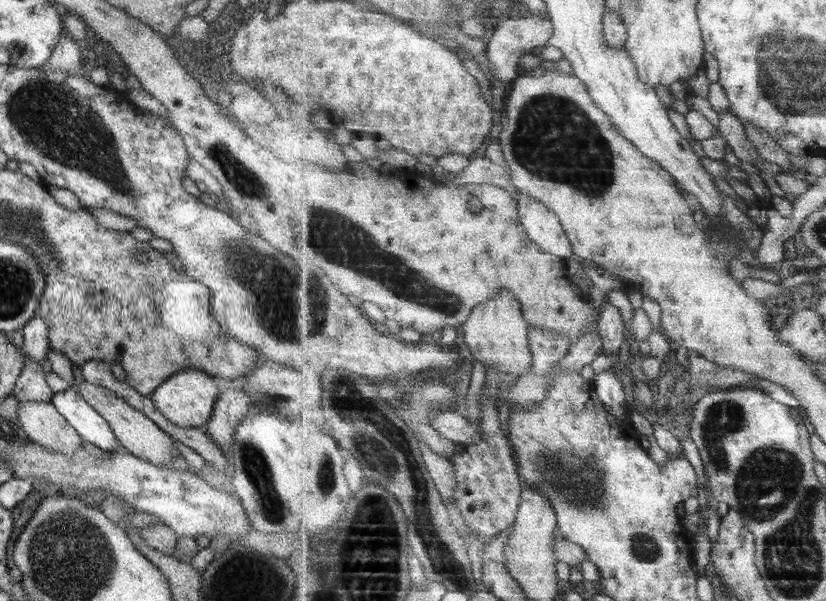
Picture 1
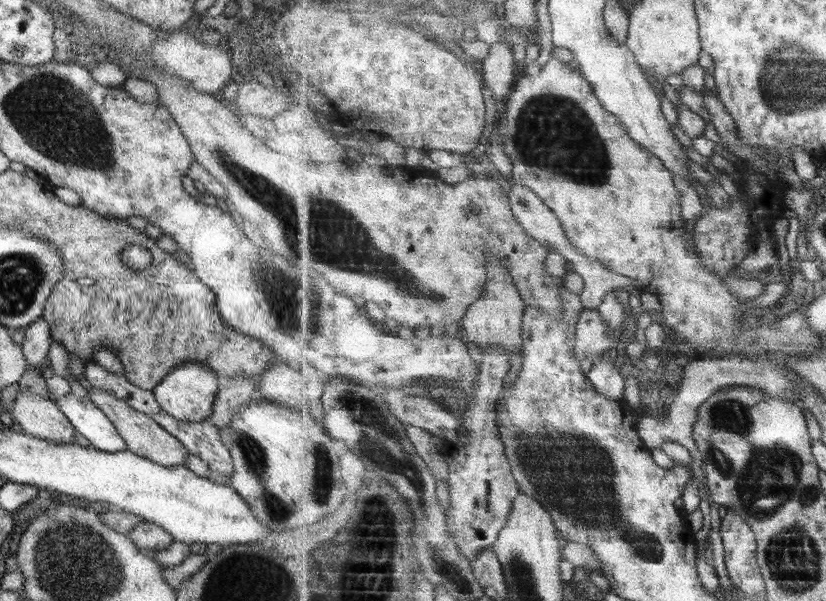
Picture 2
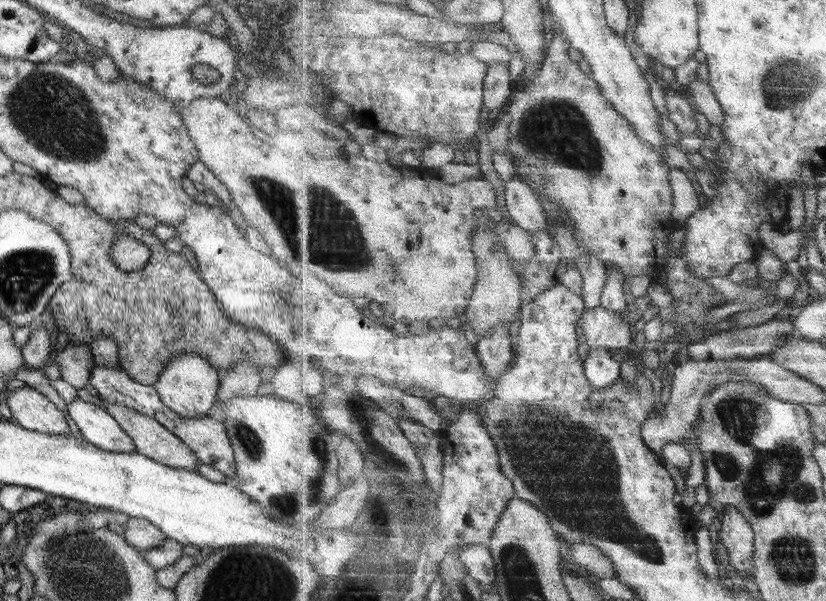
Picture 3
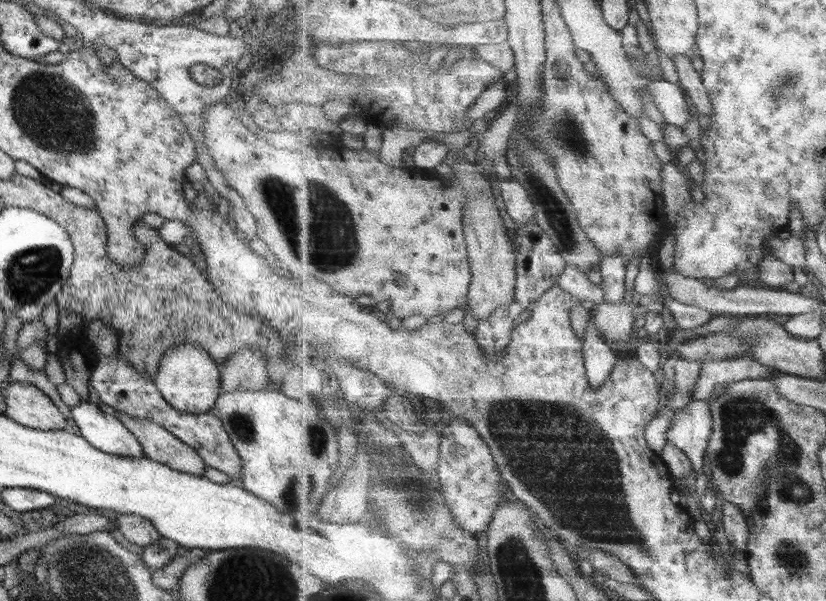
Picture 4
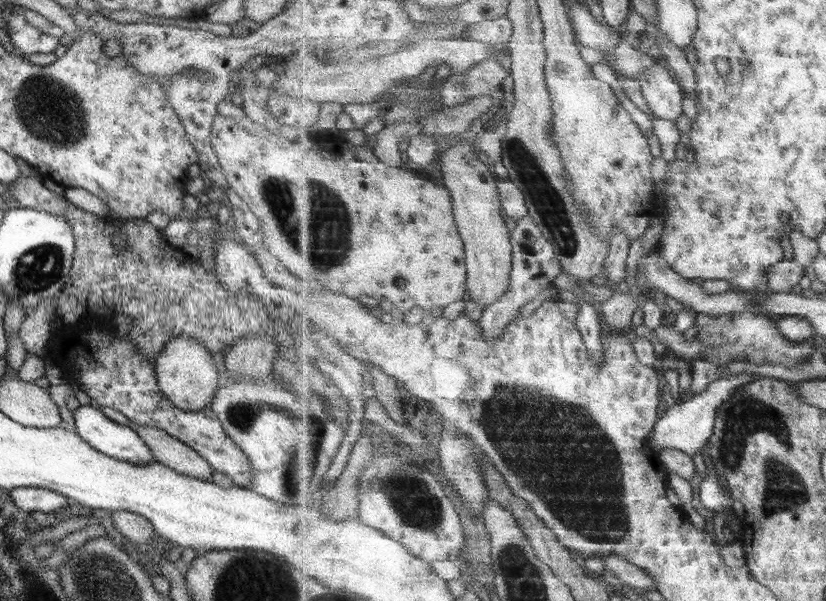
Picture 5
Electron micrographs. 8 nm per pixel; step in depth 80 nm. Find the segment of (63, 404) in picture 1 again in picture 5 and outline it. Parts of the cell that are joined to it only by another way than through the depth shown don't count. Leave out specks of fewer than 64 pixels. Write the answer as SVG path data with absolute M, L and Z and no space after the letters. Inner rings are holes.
M79 405L72 410L72 417L74 432L97 452L136 465L154 462L133 429L111 421L99 409Z

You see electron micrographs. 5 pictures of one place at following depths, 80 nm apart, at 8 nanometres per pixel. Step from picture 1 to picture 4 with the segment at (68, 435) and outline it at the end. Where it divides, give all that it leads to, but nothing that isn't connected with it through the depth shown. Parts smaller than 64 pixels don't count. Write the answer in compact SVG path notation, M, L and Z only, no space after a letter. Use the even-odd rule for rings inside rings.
M9 382L1 387L7 418L37 430L64 430L70 422L41 390L29 383Z

